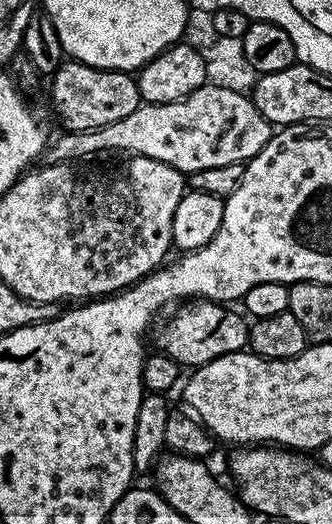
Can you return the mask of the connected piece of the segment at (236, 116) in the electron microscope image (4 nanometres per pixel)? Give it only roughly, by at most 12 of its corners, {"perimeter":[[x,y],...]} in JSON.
{"perimeter":[[206,83],[175,103],[62,132],[43,157],[104,149],[192,175],[249,161],[274,126]]}

